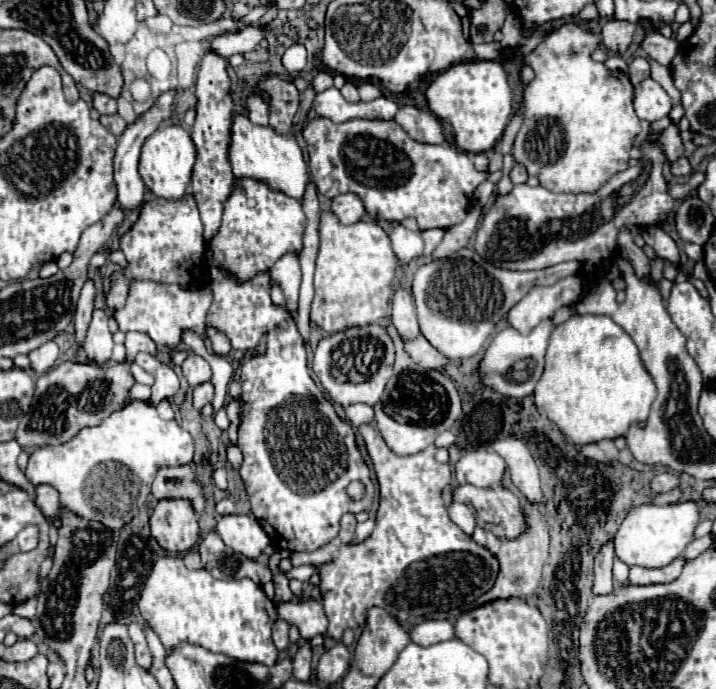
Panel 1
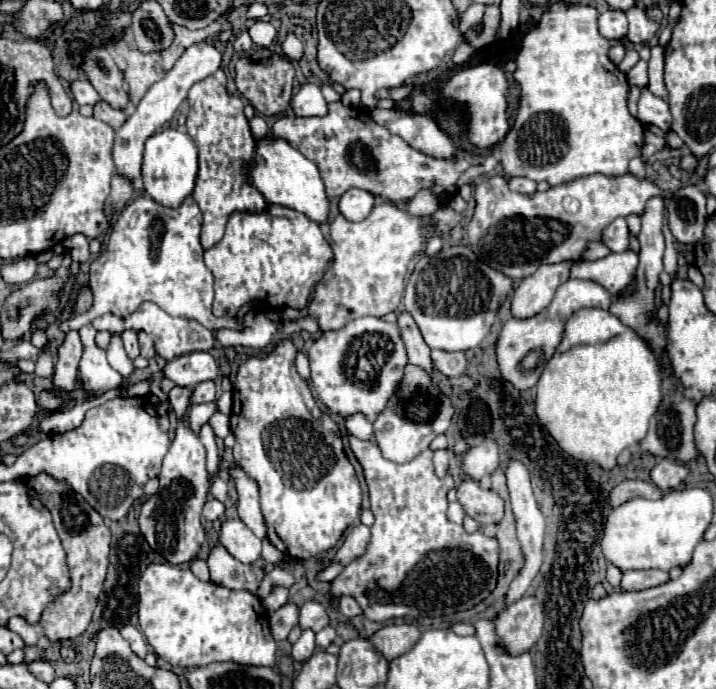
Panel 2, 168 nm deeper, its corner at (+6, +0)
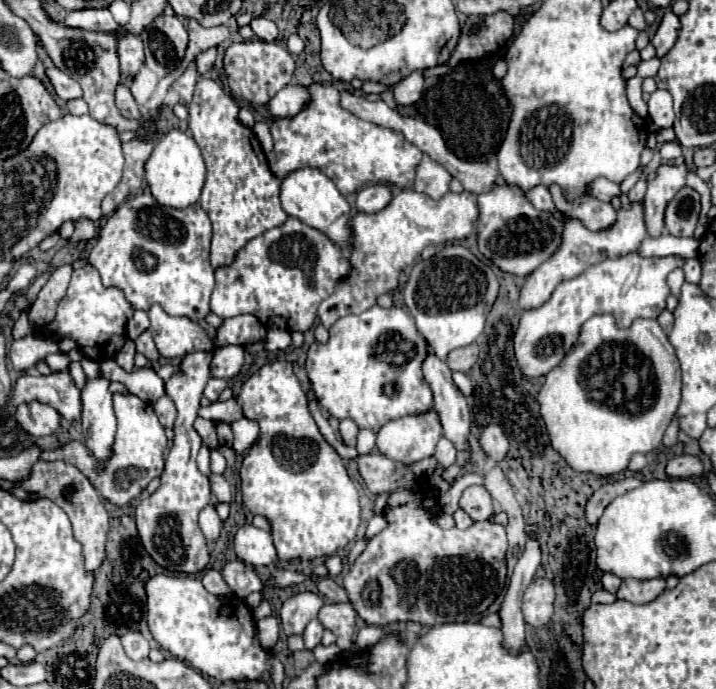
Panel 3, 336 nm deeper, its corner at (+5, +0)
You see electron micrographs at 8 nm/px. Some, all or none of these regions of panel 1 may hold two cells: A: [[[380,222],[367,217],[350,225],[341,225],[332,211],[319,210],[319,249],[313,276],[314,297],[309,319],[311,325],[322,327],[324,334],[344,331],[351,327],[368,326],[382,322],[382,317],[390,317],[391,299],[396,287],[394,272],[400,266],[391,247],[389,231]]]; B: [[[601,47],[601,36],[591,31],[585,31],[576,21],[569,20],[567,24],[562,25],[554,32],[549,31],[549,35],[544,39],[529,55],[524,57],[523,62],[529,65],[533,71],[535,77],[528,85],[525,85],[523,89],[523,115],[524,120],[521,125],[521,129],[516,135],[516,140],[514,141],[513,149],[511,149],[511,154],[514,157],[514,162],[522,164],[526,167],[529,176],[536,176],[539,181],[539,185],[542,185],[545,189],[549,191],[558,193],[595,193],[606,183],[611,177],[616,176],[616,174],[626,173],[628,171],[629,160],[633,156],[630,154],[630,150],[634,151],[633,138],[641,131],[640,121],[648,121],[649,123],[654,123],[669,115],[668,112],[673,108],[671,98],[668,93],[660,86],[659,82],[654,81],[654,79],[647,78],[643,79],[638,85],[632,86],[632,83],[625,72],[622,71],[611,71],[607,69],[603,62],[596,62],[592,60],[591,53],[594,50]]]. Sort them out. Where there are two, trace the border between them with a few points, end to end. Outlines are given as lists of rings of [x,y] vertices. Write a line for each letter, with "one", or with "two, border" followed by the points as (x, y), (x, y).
A: one
B: two, border (634, 86), (632, 91), (633, 111), (641, 119)

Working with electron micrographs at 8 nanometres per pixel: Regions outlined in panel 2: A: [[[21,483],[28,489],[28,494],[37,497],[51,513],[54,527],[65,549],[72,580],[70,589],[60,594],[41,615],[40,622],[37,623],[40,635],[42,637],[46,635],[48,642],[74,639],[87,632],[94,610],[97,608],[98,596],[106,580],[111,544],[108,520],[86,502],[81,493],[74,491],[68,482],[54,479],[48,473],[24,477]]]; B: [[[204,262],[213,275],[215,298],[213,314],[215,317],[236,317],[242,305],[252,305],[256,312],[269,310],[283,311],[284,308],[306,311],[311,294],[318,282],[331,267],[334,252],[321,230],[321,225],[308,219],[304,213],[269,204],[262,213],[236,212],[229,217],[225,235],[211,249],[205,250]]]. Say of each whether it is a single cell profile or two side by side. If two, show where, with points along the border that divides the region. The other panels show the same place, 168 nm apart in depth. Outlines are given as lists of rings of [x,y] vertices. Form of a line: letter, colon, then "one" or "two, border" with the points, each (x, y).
A: one
B: one

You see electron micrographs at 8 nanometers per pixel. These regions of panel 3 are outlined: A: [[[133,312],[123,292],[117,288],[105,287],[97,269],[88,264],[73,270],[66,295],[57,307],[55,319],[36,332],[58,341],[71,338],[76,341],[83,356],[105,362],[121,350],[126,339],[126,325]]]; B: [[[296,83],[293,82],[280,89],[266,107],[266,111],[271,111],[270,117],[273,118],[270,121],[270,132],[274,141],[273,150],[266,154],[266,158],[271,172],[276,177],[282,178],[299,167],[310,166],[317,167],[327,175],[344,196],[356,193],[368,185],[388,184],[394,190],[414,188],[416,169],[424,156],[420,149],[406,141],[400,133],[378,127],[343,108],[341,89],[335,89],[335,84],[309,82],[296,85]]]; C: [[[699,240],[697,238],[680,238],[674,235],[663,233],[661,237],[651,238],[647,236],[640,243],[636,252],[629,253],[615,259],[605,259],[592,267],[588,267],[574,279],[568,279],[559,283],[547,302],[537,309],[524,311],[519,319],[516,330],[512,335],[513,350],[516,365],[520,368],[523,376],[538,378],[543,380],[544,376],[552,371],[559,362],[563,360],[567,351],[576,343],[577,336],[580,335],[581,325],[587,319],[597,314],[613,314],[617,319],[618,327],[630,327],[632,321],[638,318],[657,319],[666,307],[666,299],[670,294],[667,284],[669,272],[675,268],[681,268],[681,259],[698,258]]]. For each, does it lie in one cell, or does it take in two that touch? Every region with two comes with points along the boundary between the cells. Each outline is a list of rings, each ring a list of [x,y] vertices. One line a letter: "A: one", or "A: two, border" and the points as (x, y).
A: one
B: two, border (307, 84), (311, 98), (308, 104), (293, 116), (273, 118)
C: two, border (635, 252), (641, 256), (678, 256), (681, 258)

